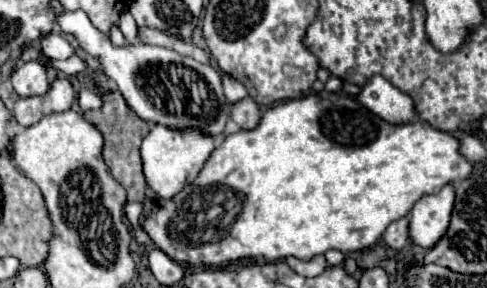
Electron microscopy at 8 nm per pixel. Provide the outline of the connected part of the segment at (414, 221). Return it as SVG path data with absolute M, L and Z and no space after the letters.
M444 186L438 194L422 196L410 210L410 240L420 248L432 248L448 228L454 206L454 186Z

